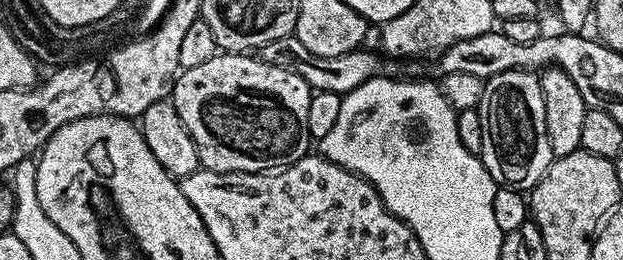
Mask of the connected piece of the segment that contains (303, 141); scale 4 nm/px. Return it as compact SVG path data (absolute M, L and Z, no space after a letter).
M220 51L217 52L215 57L206 59L206 63L183 70L177 76L175 85L172 86L170 100L172 106L178 111L178 119L182 119L186 131L190 131L190 135L198 147L200 164L203 168L213 169L215 173L263 173L275 170L277 167L292 165L295 161L301 161L303 157L309 156L308 144L310 144L310 138L306 127L306 115L310 115L310 99L313 92L314 90L308 86L308 81L302 79L302 75L298 75L294 71L261 61L259 56L256 55Z

